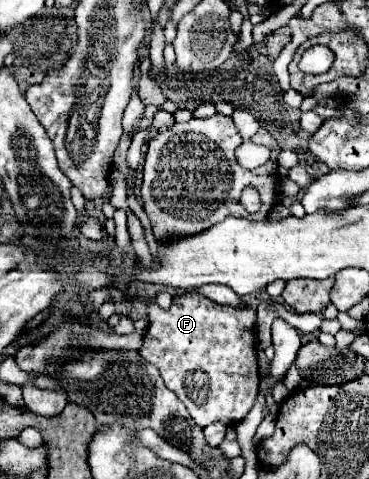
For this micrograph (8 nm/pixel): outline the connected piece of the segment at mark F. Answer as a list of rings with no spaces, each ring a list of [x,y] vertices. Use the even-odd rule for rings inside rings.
[[[195,292],[177,294],[169,310],[161,310],[151,298],[143,298],[149,316],[149,328],[143,336],[143,346],[139,354],[153,366],[159,368],[165,386],[173,390],[179,400],[187,406],[191,418],[199,426],[209,426],[211,422],[223,422],[225,426],[239,424],[247,412],[253,408],[255,396],[259,392],[259,366],[257,366],[257,346],[255,346],[255,312],[251,306],[233,308],[217,304]]]

